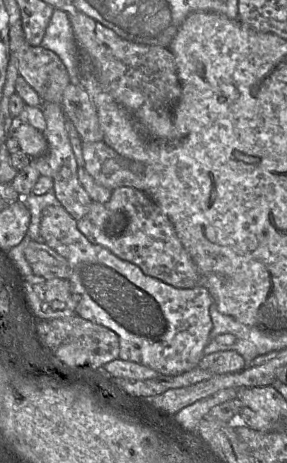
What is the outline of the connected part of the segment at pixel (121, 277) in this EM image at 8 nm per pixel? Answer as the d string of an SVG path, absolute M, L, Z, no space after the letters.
M50 205L43 209L40 236L49 248L68 262L71 270L68 281L72 293L78 296L76 315L115 332L119 338L121 360L148 366L162 375L178 375L198 367L213 328L210 308L214 301L205 286L176 288L146 275L137 265L122 260L110 250L88 241L78 230L77 221L61 205Z

